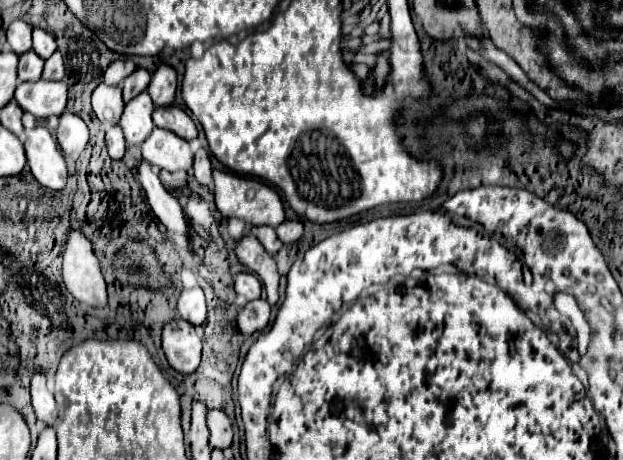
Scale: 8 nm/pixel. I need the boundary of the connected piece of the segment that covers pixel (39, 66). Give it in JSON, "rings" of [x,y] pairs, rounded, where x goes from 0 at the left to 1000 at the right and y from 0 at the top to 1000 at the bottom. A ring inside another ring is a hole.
{"rings":[[[47,109],[43,117],[30,122],[30,174],[63,174],[66,170],[66,152],[69,152],[69,126],[63,126],[53,109]]]}

